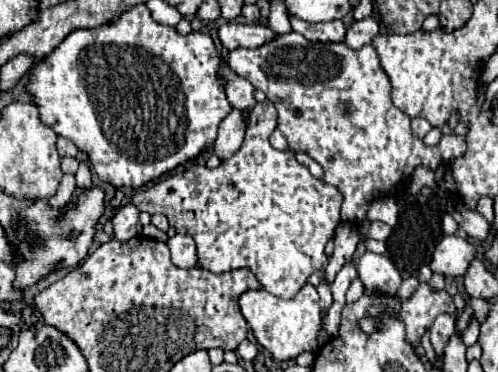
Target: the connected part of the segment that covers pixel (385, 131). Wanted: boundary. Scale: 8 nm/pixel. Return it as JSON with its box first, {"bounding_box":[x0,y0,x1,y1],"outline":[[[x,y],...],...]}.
{"bounding_box":[227,32,465,224],"outline":[[[291,32],[277,36],[259,48],[237,48],[227,56],[227,66],[241,78],[249,80],[257,90],[263,90],[275,104],[279,114],[279,130],[287,138],[293,152],[305,152],[323,166],[323,182],[335,186],[343,194],[341,220],[349,224],[365,222],[365,214],[375,196],[365,196],[363,188],[387,188],[387,184],[403,184],[417,166],[437,170],[453,158],[465,154],[465,136],[447,134],[435,146],[427,146],[423,138],[413,136],[411,118],[403,114],[391,102],[391,82],[379,64],[379,56],[373,46],[353,50],[339,44],[309,42],[301,34]]]}

